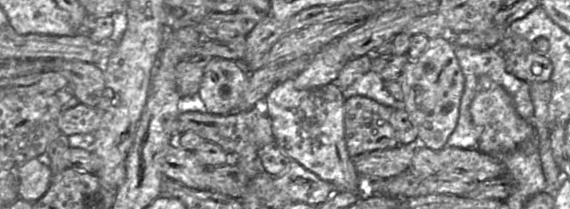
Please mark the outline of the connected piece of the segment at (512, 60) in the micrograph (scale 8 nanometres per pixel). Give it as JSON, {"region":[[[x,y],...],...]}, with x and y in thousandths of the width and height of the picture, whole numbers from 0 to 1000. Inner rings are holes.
{"region":[[[937,234],[926,254],[891,249],[884,263],[888,335],[926,397],[954,392],[967,378],[970,306],[956,263]]]}

